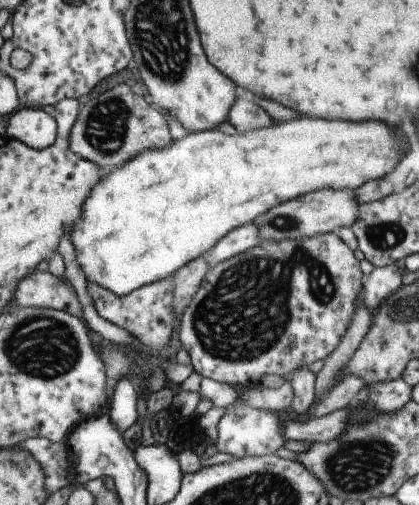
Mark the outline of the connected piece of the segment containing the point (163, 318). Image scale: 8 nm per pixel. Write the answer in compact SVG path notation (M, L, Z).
M169 274L167 278L145 284L145 286L141 286L125 296L111 294L109 290L101 288L99 284L87 282L87 280L85 280L85 284L97 314L107 322L111 322L119 328L125 328L129 334L135 336L135 339L145 350L149 352L159 351L171 339L171 332L175 328L173 326L175 318L171 314L171 310L173 310L173 275Z

